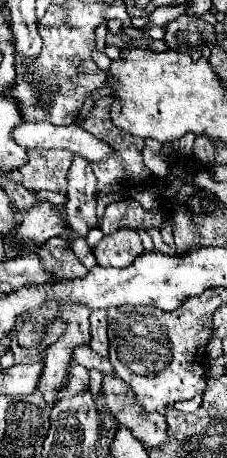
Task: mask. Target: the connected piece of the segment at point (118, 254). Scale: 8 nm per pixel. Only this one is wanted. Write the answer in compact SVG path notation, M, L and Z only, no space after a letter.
M119 229L113 235L103 237L93 247L93 255L101 267L117 267L117 269L131 265L135 257L139 257L143 251L145 249L141 237L133 229Z

